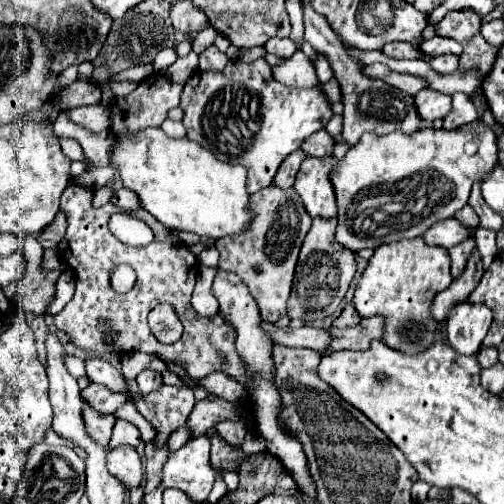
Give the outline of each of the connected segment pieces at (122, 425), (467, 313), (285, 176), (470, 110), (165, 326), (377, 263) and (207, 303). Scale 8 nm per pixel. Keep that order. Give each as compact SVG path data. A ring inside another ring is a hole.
M117 420L115 428L112 430L111 442L109 448L119 448L119 446L133 446L133 440L141 440L139 430L125 422L125 420ZM135 432L135 434L133 434Z
M461 302L453 306L447 318L451 348L465 356L477 354L491 322L493 322L493 312L485 304Z
M301 150L293 152L291 156L287 156L283 160L283 164L279 166L275 178L273 178L273 184L279 186L279 188L291 188L293 186L293 180L295 180L295 174L297 174L297 168L301 166L301 162L305 160L305 154Z
M455 92L451 98L453 98L451 110L443 118L443 128L445 130L455 130L455 128L461 128L463 124L469 124L469 122L477 120L477 110L473 108L473 102L469 100L467 94Z
M159 304L149 314L149 328L153 335L161 334L159 342L171 342L171 337L181 337L183 325L171 304Z
M401 240L375 248L369 264L355 288L353 306L361 318L383 316L385 332L381 342L403 354L425 352L437 334L437 320L431 314L431 302L437 292L449 288L453 276L449 272L449 254L445 248L427 246L423 240Z
M201 265L191 298L191 306L201 316L215 316L219 312L217 298L213 296L212 284L218 267L206 267Z

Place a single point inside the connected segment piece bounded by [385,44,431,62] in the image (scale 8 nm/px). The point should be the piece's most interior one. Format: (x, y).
(393, 50)

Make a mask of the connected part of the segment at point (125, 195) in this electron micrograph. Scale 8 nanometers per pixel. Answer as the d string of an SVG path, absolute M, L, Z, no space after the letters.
M123 188L111 196L111 204L115 204L125 212L131 212L131 210L137 210L137 196L133 196L133 192Z

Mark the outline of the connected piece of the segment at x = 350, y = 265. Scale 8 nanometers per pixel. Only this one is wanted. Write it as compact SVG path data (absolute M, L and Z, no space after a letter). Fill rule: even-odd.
M313 220L309 234L305 236L299 262L295 268L295 280L293 280L293 290L289 296L287 304L287 316L289 318L301 318L305 322L315 322L331 316L339 302L343 300L345 292L349 290L349 284L355 276L357 264L355 264L355 254L349 252L347 248L341 248L335 242L335 228L337 220Z

